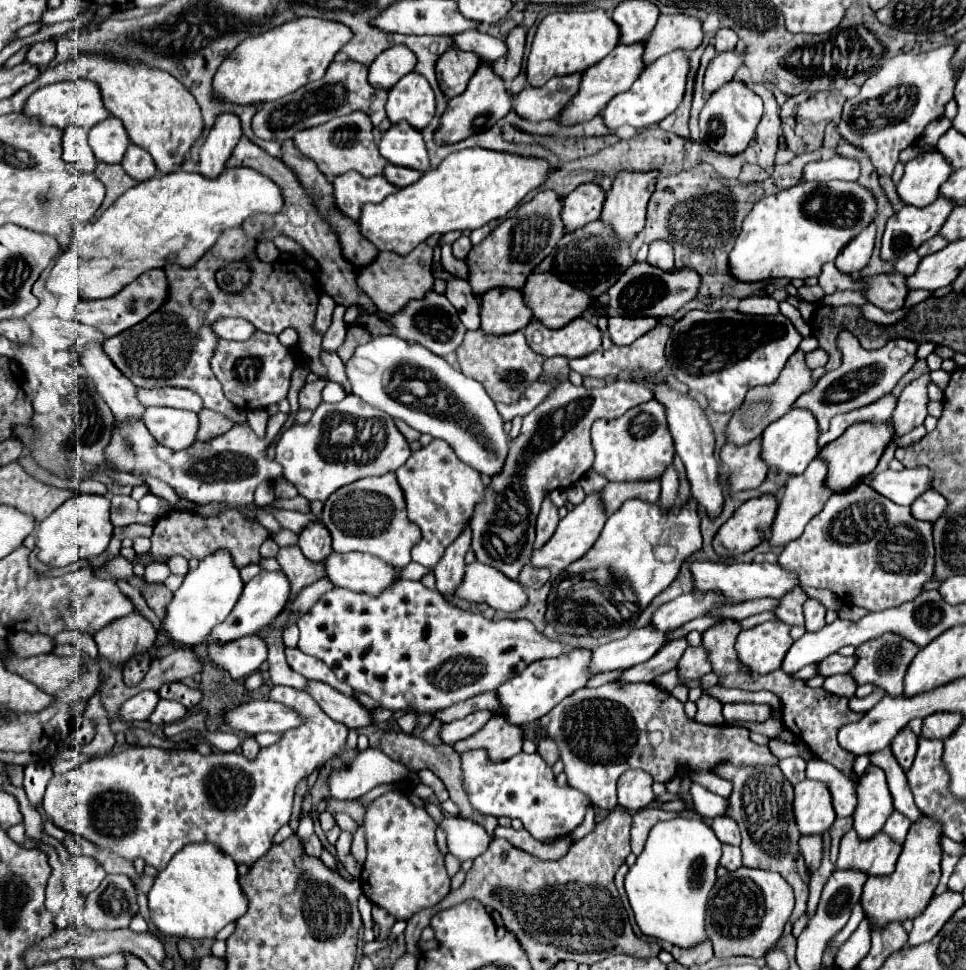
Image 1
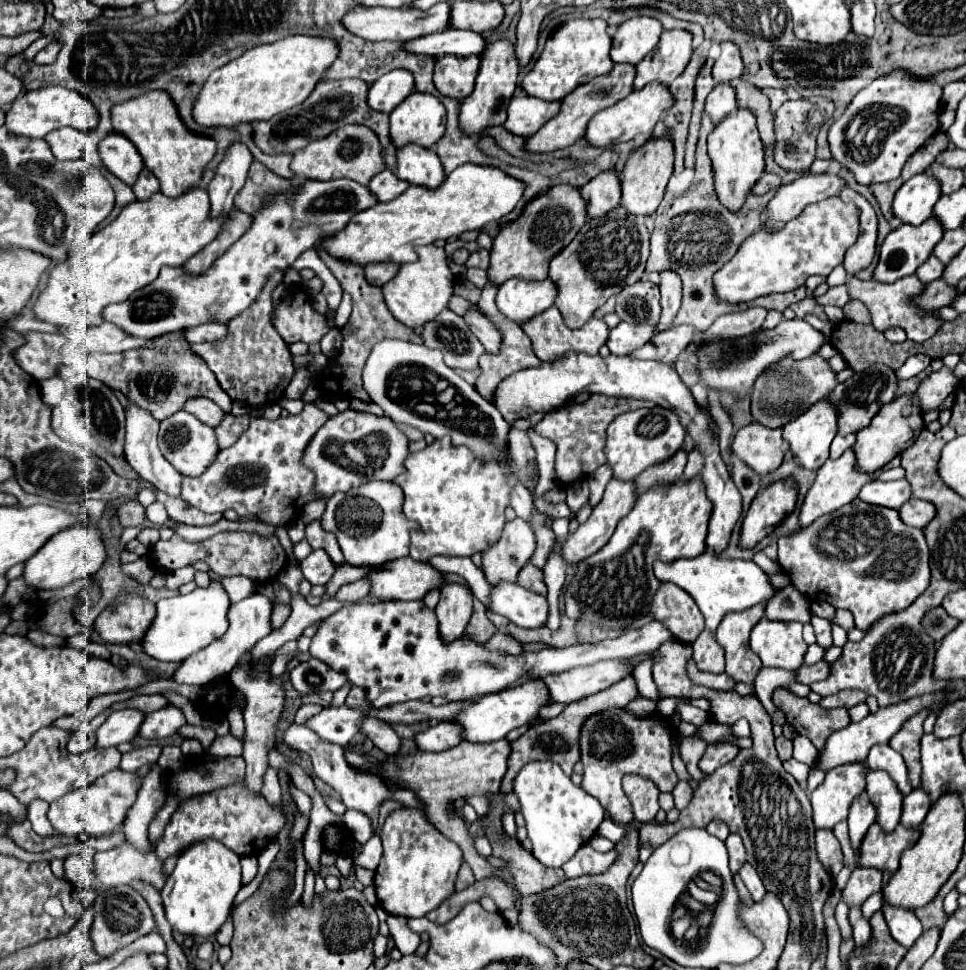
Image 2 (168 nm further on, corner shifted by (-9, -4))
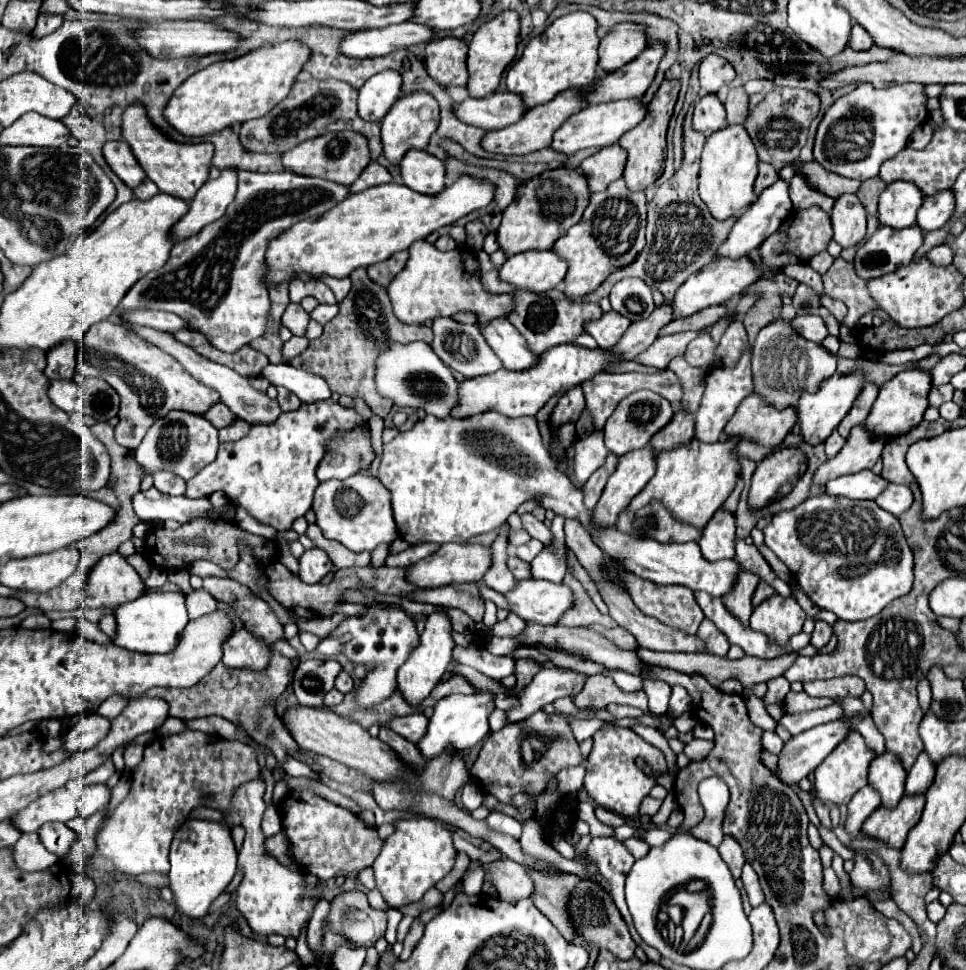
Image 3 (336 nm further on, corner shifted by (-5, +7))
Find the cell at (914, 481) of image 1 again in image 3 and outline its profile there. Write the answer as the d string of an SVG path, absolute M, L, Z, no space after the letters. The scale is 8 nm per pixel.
M860 471L828 481L826 493L848 499L876 499L888 485L890 481L882 475L876 475L872 471Z

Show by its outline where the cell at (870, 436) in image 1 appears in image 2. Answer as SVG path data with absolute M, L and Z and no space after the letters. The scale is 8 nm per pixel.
M916 394L898 396L896 400L884 404L880 408L880 412L874 416L874 420L870 422L870 426L864 428L860 434L856 434L854 452L856 452L858 468L862 468L862 472L870 472L870 474L876 472L884 464L888 464L892 458L896 458L900 452L904 452L904 448L908 448L916 440L916 436L922 432L922 428L924 428L922 408L920 408L920 402L916 400Z

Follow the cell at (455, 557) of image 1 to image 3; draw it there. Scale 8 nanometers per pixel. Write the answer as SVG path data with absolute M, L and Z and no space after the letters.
M438 607L432 615L428 615L426 627L424 627L424 631L420 635L420 639L422 639L420 647L400 667L400 673L398 673L398 691L406 697L408 703L412 703L412 705L420 703L440 683L442 675L446 673L446 665L452 659L452 651L456 647L456 643L452 639L452 633L454 633L454 629L452 629L452 621L450 621L450 617L446 613L446 607Z

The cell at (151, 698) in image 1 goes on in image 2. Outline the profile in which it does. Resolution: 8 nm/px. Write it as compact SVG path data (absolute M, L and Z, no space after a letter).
M114 710L96 730L96 748L112 748L122 742L132 742L138 736L142 720L144 714L138 710Z

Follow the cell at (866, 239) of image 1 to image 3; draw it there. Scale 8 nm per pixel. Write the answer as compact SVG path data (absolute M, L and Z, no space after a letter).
M842 193L832 209L834 241L840 247L856 247L866 235L866 209L854 193Z

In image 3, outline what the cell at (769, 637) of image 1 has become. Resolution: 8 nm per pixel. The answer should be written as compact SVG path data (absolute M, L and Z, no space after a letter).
M776 595L754 609L750 617L750 629L764 633L774 645L786 647L790 645L790 637L802 631L804 621L806 615L792 597L784 599Z

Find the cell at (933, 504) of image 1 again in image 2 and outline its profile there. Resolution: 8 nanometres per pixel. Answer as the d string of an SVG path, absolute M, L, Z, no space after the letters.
M910 498L906 500L900 508L900 520L904 520L904 524L908 526L914 526L914 528L924 528L936 514L934 506L920 500L920 498Z

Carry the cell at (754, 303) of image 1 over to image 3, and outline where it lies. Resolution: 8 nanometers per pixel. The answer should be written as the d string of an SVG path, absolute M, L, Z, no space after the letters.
M700 329L700 331L684 331L684 333L676 333L676 335L668 335L668 337L660 337L652 343L652 347L648 347L644 353L640 353L636 357L638 363L642 365L652 365L658 369L664 369L674 357L682 355L686 345L700 337L700 333L708 333L708 329Z

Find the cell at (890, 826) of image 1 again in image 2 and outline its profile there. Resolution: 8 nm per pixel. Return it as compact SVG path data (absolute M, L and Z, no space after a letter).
M916 788L912 790L906 798L904 798L904 812L902 812L902 818L900 822L908 828L916 828L922 824L922 820L926 818L930 810L930 800L928 800L928 794L922 790L922 788Z

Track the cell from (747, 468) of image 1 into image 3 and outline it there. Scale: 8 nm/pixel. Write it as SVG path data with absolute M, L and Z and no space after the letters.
M746 397L734 417L724 427L726 435L742 435L756 445L776 449L784 441L784 437L796 425L794 407L786 411L776 411L772 405L764 403L760 397Z

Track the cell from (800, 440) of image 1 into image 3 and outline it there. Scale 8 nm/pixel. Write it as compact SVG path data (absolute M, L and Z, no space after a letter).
M834 373L832 379L824 381L822 389L818 389L812 395L804 393L804 397L800 397L800 401L796 405L796 415L798 415L798 425L802 431L802 437L808 445L820 445L828 439L828 435L838 427L838 423L844 419L844 415L852 407L862 385L864 385L862 373L850 373L850 375Z

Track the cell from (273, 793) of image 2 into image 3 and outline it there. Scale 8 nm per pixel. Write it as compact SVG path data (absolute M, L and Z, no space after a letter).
M268 803L266 811L264 811L264 819L262 819L262 831L264 831L266 837L272 837L272 835L276 835L280 829L282 829L282 823L280 823L278 809L276 809L274 803Z

